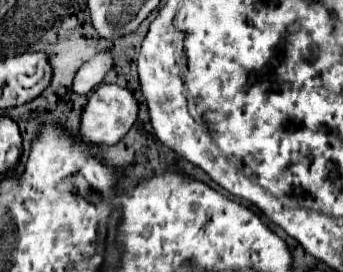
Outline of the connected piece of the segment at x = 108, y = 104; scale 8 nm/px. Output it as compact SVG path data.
M102 84L94 90L82 114L82 140L100 146L112 146L132 128L136 118L138 118L138 100L134 98L134 94L118 84Z

